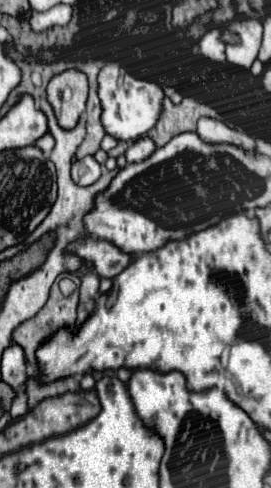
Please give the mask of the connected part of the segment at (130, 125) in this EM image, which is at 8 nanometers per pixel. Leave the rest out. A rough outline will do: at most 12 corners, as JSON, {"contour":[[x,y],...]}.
{"contour":[[111,61],[99,73],[101,121],[137,141],[159,119],[163,89]]}

